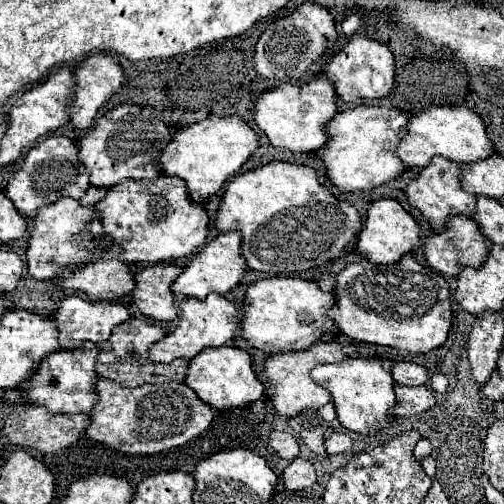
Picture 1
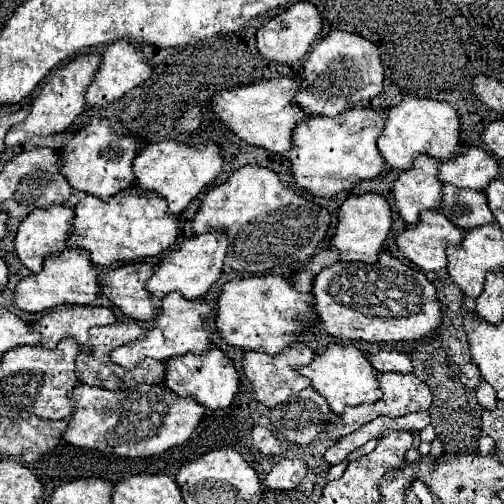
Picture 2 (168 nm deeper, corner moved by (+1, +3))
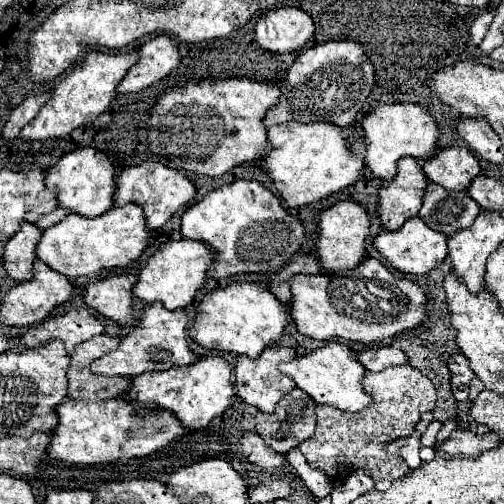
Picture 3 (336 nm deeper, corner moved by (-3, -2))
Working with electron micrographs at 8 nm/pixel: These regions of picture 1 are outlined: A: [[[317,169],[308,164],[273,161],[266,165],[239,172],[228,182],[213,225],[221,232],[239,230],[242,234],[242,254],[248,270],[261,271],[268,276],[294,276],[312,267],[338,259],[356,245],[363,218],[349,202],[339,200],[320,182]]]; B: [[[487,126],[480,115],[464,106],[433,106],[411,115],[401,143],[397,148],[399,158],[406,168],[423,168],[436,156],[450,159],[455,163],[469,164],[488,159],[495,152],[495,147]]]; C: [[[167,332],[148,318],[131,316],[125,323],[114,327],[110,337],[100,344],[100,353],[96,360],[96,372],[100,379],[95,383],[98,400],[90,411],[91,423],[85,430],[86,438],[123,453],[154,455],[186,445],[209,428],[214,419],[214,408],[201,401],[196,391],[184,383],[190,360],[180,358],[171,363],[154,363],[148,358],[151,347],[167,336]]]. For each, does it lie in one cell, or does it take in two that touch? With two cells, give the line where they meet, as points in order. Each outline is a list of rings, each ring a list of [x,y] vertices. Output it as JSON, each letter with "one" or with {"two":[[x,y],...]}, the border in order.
{"A":"one","B":"one","C":{"two":[[100,378],[109,378],[129,387],[144,383],[162,382],[164,380],[183,382]]}}

